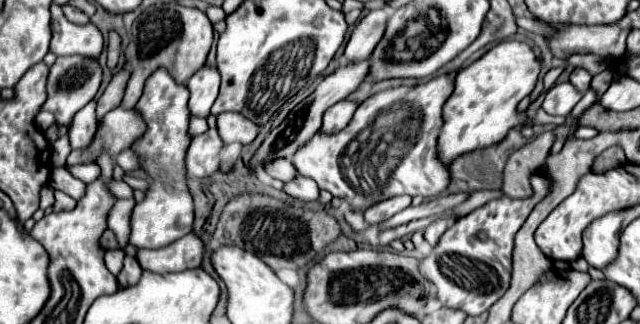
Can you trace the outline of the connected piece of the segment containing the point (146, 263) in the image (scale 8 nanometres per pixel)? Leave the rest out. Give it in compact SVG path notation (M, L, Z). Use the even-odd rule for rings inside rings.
M186 234L178 242L172 242L170 246L158 248L158 250L138 250L136 260L142 270L150 270L156 274L168 274L168 272L180 272L200 266L204 246L202 240L196 234Z

